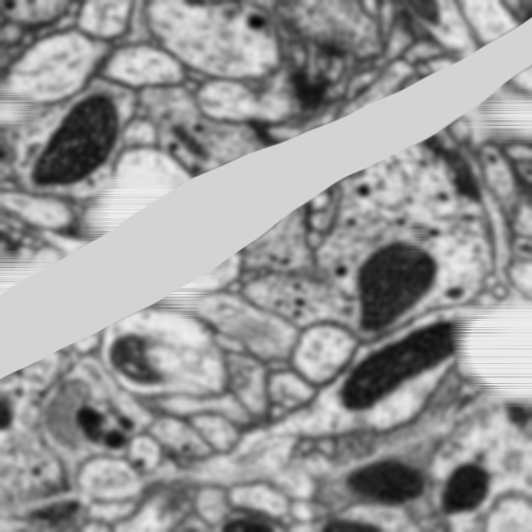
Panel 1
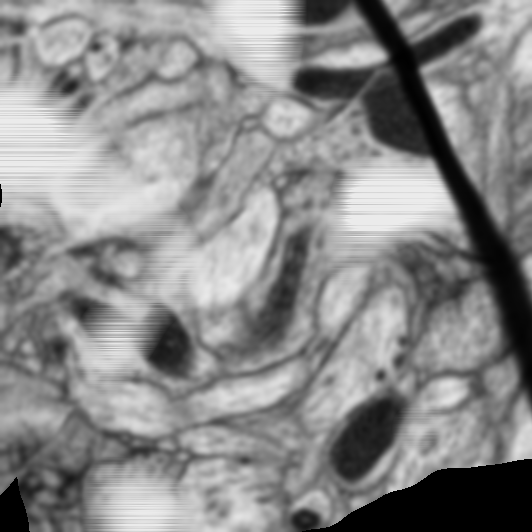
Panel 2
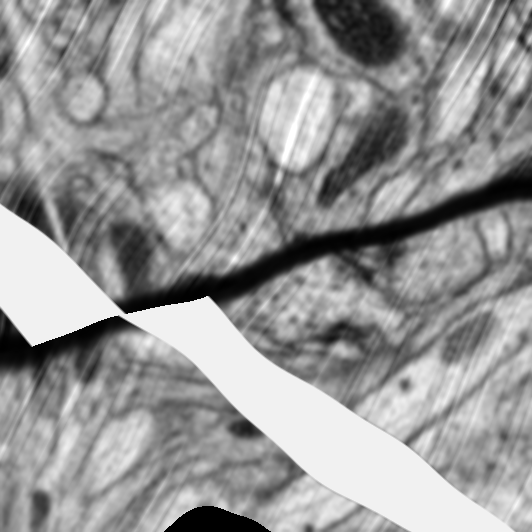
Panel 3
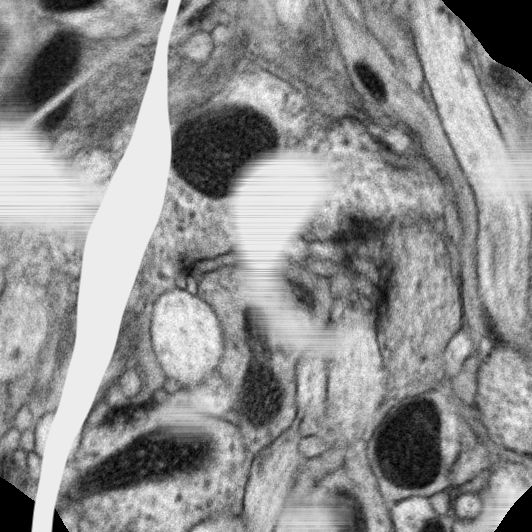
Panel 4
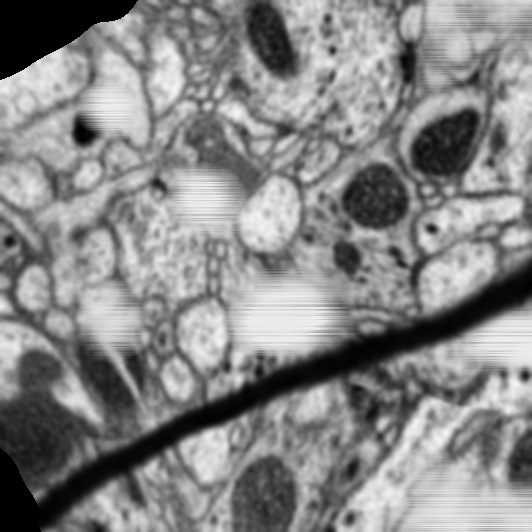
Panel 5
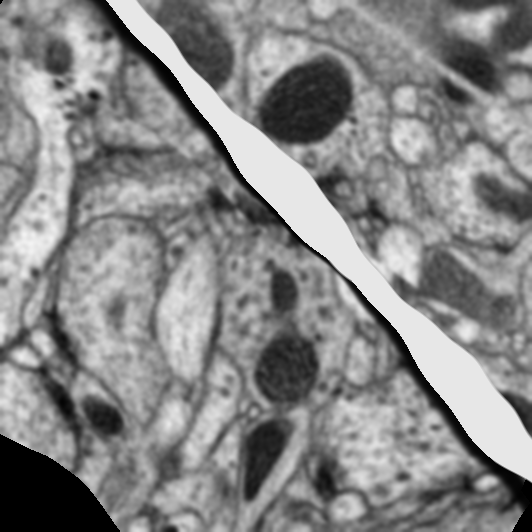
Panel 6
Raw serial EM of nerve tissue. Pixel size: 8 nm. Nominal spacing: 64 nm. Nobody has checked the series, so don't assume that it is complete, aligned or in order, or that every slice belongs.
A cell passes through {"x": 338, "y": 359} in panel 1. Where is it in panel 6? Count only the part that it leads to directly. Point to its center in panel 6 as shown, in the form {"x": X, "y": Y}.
{"x": 413, "y": 139}

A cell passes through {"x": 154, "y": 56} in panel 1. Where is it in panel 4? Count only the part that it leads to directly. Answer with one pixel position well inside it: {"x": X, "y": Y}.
{"x": 271, "y": 475}

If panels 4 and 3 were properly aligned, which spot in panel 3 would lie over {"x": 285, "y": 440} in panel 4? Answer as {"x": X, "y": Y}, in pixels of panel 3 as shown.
{"x": 436, "y": 126}

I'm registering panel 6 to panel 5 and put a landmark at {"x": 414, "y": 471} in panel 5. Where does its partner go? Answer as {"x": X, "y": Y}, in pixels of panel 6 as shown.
{"x": 42, "y": 133}

